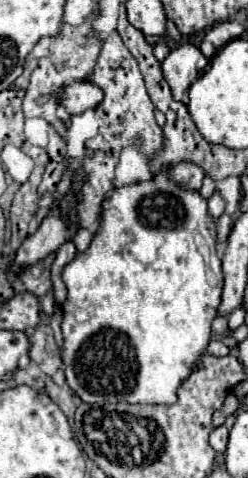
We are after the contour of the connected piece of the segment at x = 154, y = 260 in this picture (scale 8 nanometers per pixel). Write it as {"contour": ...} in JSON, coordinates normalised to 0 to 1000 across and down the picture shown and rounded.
{"contour":[[[681,347],[649,351],[609,377],[520,385],[464,393],[456,406],[415,423],[407,444],[407,473],[391,477],[359,519],[335,531],[310,531],[262,561],[254,561],[254,590],[270,598],[270,628],[262,628],[262,661],[246,674],[262,728],[246,736],[262,762],[262,791],[286,816],[359,845],[415,845],[415,841],[520,841],[520,845],[698,845],[714,833],[722,803],[778,778],[778,762],[827,736],[851,711],[851,674],[875,661],[875,644],[891,636],[891,607],[899,607],[899,569],[891,544],[875,536],[875,485],[867,460],[835,444],[835,418],[802,406],[802,397],[762,397],[706,385],[681,372]]]}

